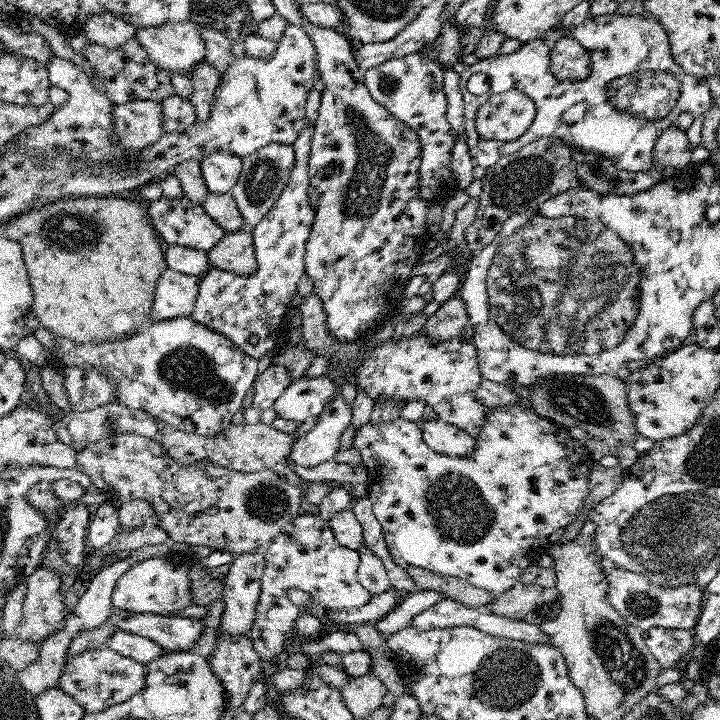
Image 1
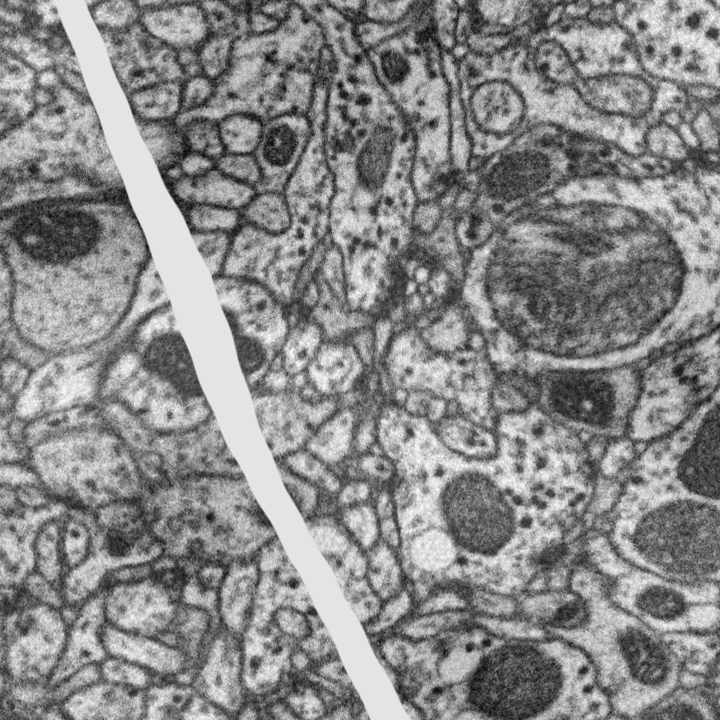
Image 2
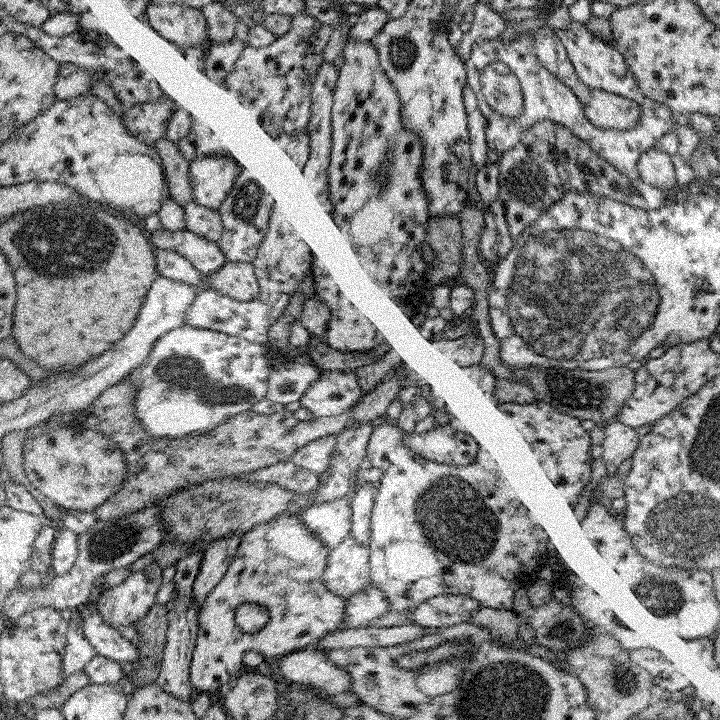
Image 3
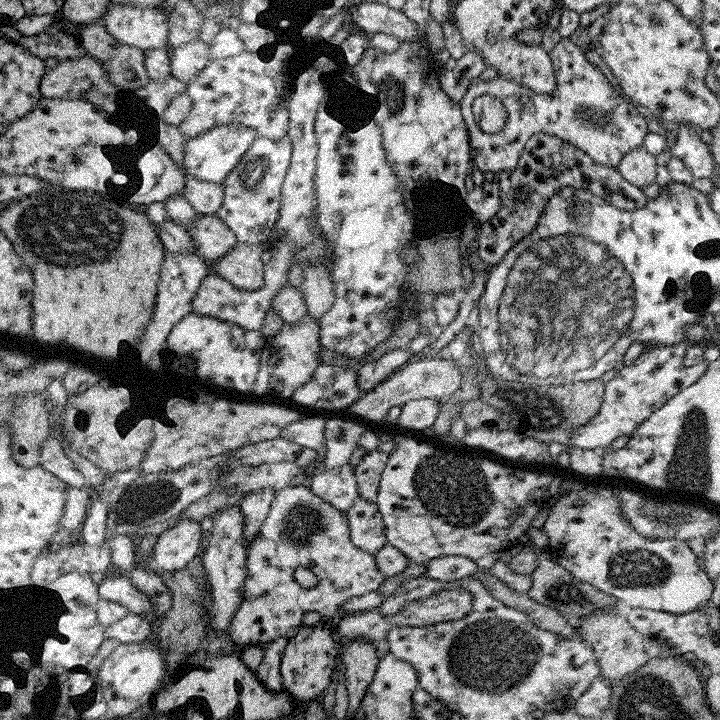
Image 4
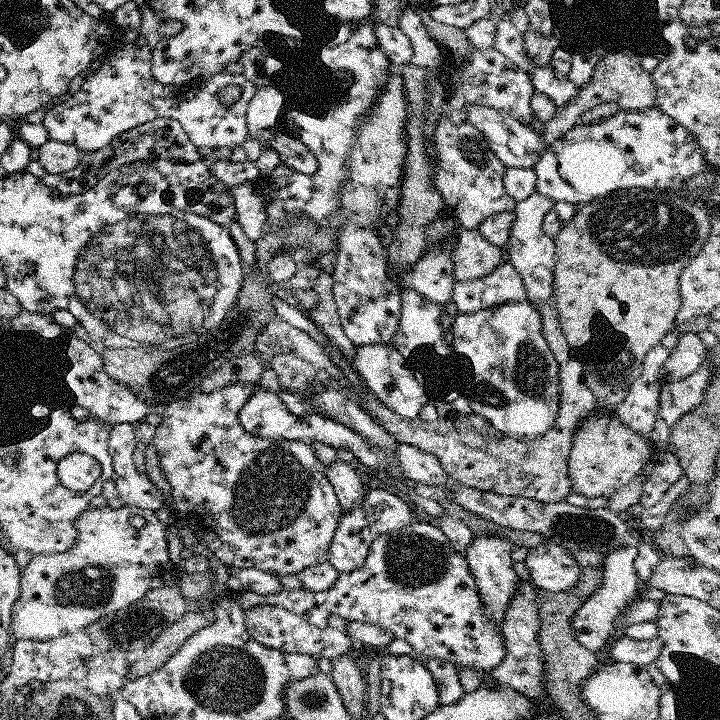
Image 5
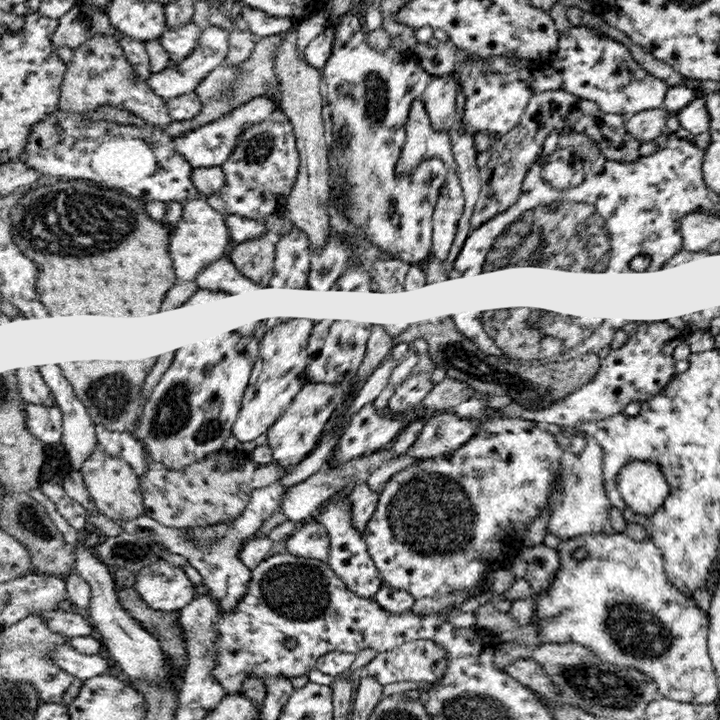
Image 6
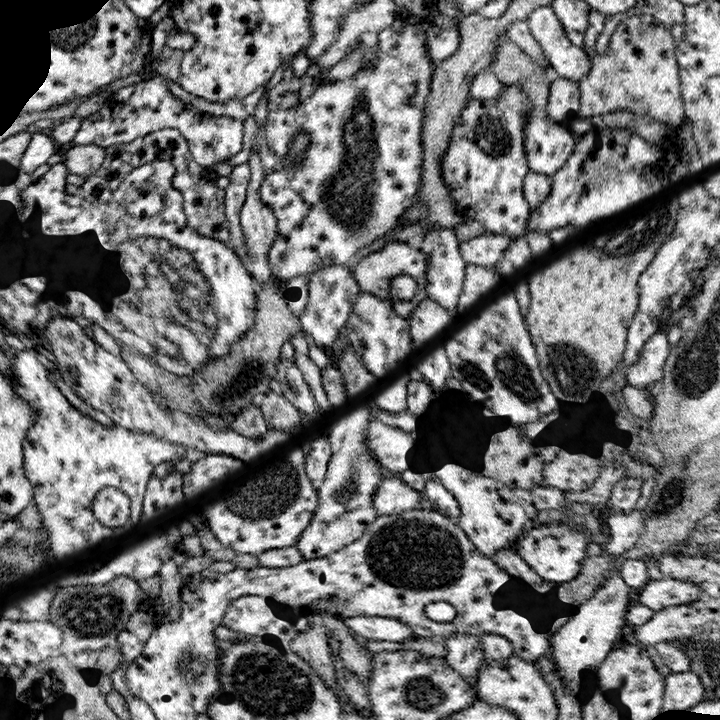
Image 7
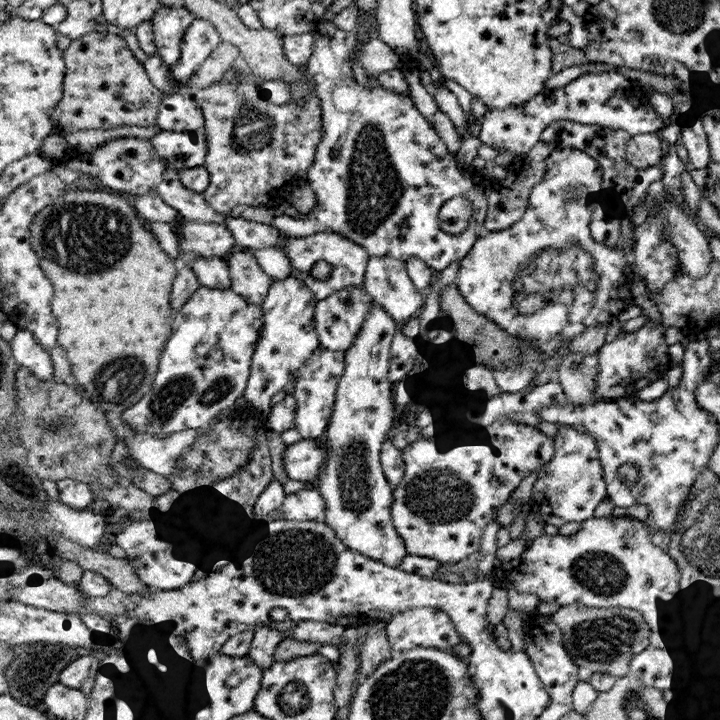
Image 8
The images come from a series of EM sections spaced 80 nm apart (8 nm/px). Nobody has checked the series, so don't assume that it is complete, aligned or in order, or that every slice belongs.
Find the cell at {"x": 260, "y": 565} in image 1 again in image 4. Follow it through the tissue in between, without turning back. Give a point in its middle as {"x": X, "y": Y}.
{"x": 256, "y": 505}

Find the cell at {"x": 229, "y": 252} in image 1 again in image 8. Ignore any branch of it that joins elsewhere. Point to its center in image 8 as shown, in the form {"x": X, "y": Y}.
{"x": 249, "y": 281}

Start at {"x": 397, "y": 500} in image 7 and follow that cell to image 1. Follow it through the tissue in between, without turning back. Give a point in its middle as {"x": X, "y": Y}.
{"x": 348, "y": 530}

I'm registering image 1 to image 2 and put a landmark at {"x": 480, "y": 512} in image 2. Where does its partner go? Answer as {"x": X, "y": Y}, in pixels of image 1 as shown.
{"x": 457, "y": 505}

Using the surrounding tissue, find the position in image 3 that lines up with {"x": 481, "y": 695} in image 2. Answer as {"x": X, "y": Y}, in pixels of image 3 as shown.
{"x": 475, "y": 712}

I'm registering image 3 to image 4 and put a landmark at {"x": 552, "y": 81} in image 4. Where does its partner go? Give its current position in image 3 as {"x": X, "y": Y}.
{"x": 564, "y": 62}

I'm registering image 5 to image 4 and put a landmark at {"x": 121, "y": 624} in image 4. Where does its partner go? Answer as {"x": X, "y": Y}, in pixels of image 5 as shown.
{"x": 634, "y": 646}

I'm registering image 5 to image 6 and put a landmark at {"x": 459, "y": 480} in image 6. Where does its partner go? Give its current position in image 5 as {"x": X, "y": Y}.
{"x": 249, "y": 460}

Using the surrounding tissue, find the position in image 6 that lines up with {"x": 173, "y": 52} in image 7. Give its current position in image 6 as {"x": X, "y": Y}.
{"x": 562, "y": 11}

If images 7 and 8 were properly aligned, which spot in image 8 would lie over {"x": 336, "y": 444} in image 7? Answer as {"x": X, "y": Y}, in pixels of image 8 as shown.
{"x": 371, "y": 452}

